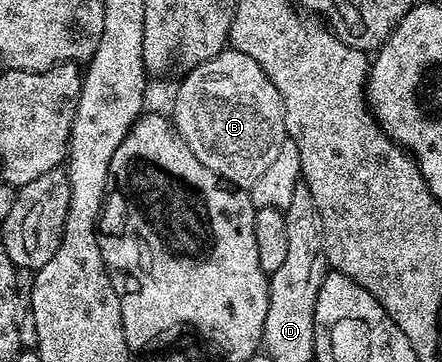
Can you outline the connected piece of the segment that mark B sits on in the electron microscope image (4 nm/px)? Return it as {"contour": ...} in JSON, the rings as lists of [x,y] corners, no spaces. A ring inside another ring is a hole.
{"contour":[[[231,48],[187,71],[183,78],[171,114],[175,129],[206,168],[237,188],[251,188],[289,138],[278,88],[258,60]]]}

